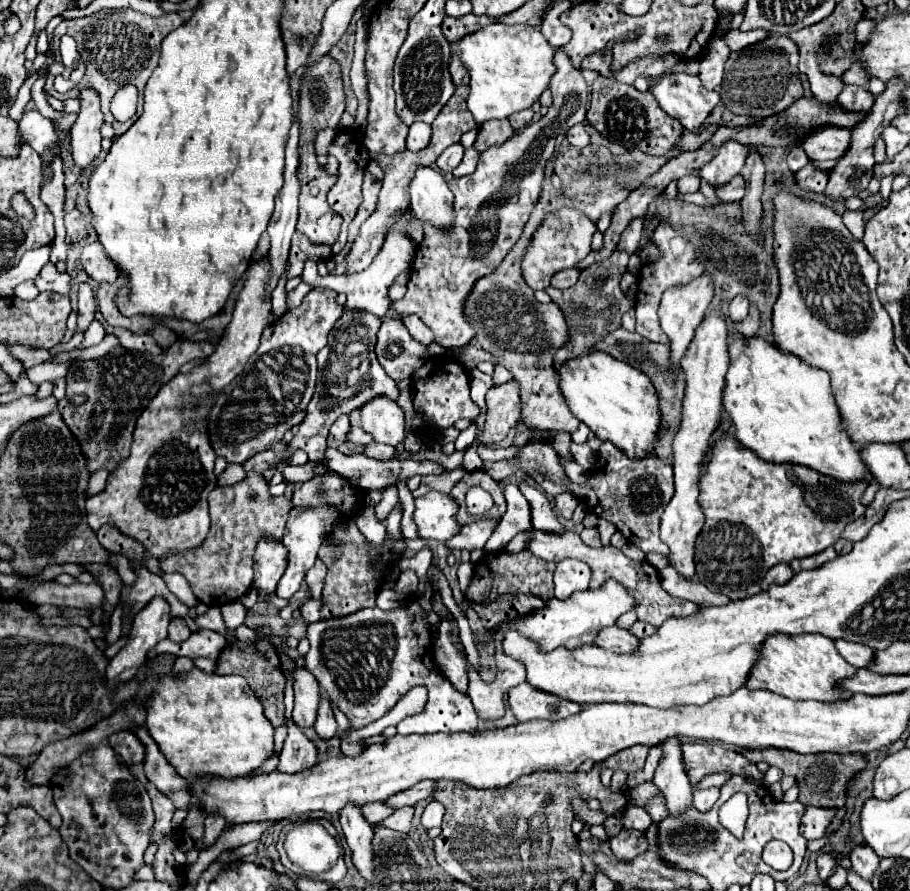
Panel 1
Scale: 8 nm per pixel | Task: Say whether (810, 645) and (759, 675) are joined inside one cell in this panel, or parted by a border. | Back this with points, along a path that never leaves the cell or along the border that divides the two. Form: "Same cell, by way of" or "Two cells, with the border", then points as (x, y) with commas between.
Same cell, by way of (809, 659), (804, 668), (793, 666), (777, 672)

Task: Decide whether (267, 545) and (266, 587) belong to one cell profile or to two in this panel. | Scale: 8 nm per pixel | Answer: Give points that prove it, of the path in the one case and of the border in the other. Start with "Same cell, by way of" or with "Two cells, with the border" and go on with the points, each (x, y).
Same cell, by way of (266, 566)

